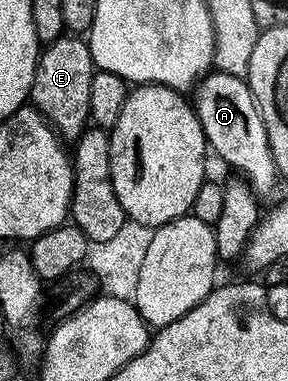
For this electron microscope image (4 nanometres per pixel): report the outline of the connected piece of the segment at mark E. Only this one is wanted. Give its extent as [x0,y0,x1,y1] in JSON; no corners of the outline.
[30,36,93,140]

